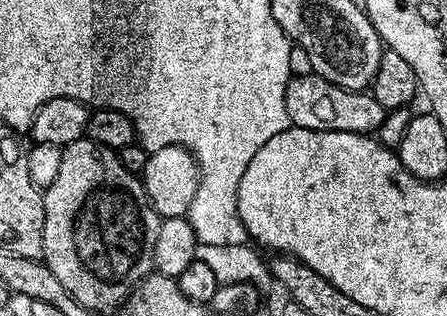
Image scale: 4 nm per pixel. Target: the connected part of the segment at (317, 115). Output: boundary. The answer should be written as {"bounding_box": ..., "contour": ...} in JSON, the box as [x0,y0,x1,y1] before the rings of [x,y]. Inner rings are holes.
{"bounding_box":[285,72,387,136],"contour":[[[306,72],[307,74],[296,73],[287,82],[285,88],[285,108],[287,109],[287,120],[290,125],[309,128],[310,130],[324,130],[325,132],[353,132],[371,136],[379,129],[379,125],[385,120],[387,109],[369,92],[362,90],[346,90],[329,80],[325,80],[320,74]]]}

